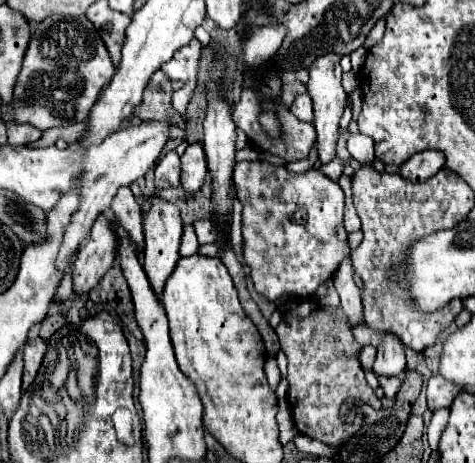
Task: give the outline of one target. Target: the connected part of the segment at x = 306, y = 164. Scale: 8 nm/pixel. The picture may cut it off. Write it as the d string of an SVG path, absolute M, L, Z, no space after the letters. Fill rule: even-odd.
M317 145L311 149L309 157L305 157L305 159L301 159L301 161L293 161L293 163L289 163L287 169L289 169L291 173L305 173L305 171L309 171L315 163L317 163Z

